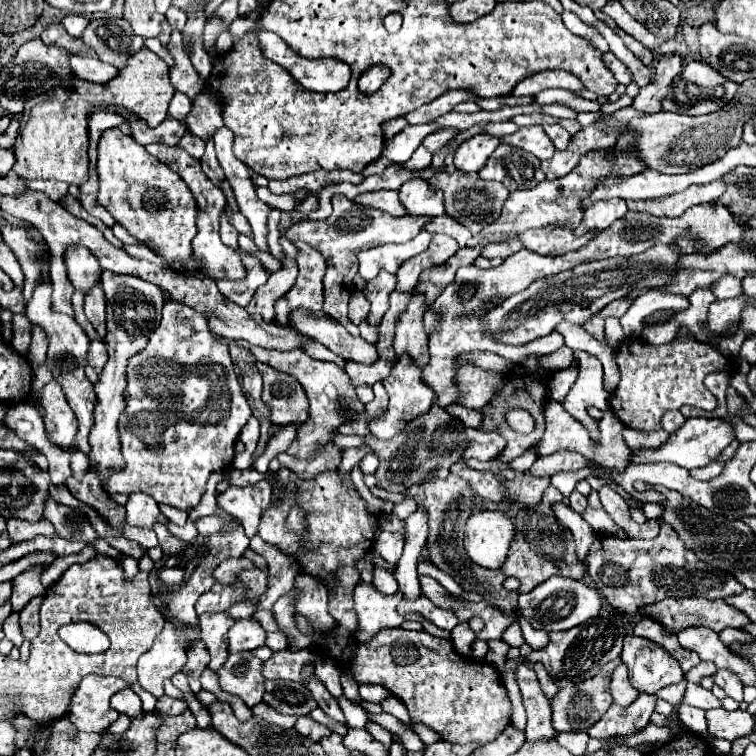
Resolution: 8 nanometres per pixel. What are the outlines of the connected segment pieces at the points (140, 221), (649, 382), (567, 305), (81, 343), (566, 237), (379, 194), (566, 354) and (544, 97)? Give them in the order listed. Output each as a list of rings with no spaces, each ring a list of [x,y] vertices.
[[[106,129],[98,141],[98,177],[98,201],[134,239],[146,243],[156,255],[168,261],[192,255],[190,243],[198,231],[196,215],[200,209],[188,185],[168,165],[160,163],[120,129]]]
[[[626,339],[618,349],[618,367],[622,373],[618,389],[612,393],[610,407],[628,427],[642,431],[660,429],[660,417],[668,409],[682,405],[709,408],[717,407],[716,397],[704,387],[704,377],[712,371],[732,371],[732,363],[714,347],[700,341],[672,341],[666,345],[650,345],[640,339]]]
[[[656,245],[634,257],[610,257],[602,261],[582,263],[548,279],[538,279],[528,289],[512,295],[502,307],[490,311],[480,323],[490,327],[496,339],[508,345],[526,345],[542,335],[548,335],[556,325],[566,319],[574,325],[584,325],[604,305],[634,289],[664,285],[672,281],[672,267],[676,267],[680,253],[668,245]]]
[[[46,277],[34,291],[34,297],[32,301],[28,303],[28,319],[42,325],[46,335],[48,335],[48,341],[50,341],[50,347],[48,347],[48,365],[50,365],[50,371],[54,373],[56,381],[60,381],[64,393],[66,393],[66,399],[70,401],[70,407],[74,409],[76,413],[76,419],[80,423],[80,431],[76,435],[76,443],[82,451],[88,451],[90,445],[88,445],[88,433],[94,425],[94,407],[96,407],[96,395],[94,395],[94,387],[92,383],[88,381],[86,373],[84,373],[84,367],[86,367],[86,355],[88,355],[88,349],[90,349],[90,339],[86,337],[86,333],[82,331],[82,327],[68,315],[62,315],[62,313],[54,313],[50,309],[50,295],[52,295],[52,283],[50,279]]]
[[[556,225],[554,229],[548,227],[528,229],[518,239],[526,249],[536,251],[540,255],[564,255],[568,251],[576,251],[582,245],[586,245],[592,239],[592,235],[584,235],[576,239],[568,227]]]
[[[382,189],[382,191],[370,191],[370,193],[362,193],[354,199],[354,203],[360,203],[364,207],[378,207],[382,211],[388,211],[394,217],[406,215],[404,205],[398,199],[398,191],[392,189]]]
[[[564,345],[562,349],[558,349],[558,351],[542,357],[542,359],[538,359],[538,365],[540,365],[544,371],[554,373],[554,371],[560,371],[560,369],[568,369],[568,367],[572,365],[572,361],[574,361],[574,353],[572,353],[572,349],[568,349],[568,347]]]
[[[544,89],[536,95],[538,103],[564,103],[576,111],[600,111],[600,103],[598,101],[586,101],[566,89]]]

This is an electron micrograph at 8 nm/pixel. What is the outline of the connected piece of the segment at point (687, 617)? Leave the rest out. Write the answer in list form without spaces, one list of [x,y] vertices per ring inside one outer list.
[[[664,599],[660,603],[648,605],[640,611],[642,615],[650,615],[652,619],[660,621],[668,631],[680,631],[692,625],[704,625],[720,633],[726,627],[742,629],[750,623],[748,615],[728,607],[722,599],[708,601],[708,599]]]

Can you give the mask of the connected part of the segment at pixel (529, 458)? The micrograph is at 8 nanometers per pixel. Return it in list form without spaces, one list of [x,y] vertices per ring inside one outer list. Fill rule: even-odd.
[[[536,443],[532,445],[532,447],[528,447],[520,457],[516,457],[514,461],[512,461],[512,467],[516,469],[516,471],[528,471],[528,467],[532,467],[532,463],[538,459],[538,455],[536,455]]]

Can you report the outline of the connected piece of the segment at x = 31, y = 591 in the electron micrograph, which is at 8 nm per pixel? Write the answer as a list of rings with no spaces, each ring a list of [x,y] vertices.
[[[40,565],[32,567],[30,571],[26,571],[26,573],[22,573],[22,575],[18,575],[14,579],[16,587],[14,587],[14,593],[12,593],[12,599],[10,599],[14,613],[20,613],[30,599],[34,599],[34,597],[44,593],[44,587],[40,583],[40,573],[38,571],[40,571]]]

